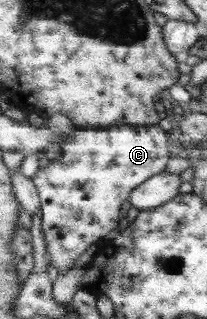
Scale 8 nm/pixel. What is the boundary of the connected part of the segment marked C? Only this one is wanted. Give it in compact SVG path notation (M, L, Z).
M159 125L88 127L66 135L60 156L31 178L42 211L45 255L54 265L52 275L74 267L74 259L88 256L94 244L102 243L104 236L117 228L122 204L152 176L165 172L171 158L168 132Z

